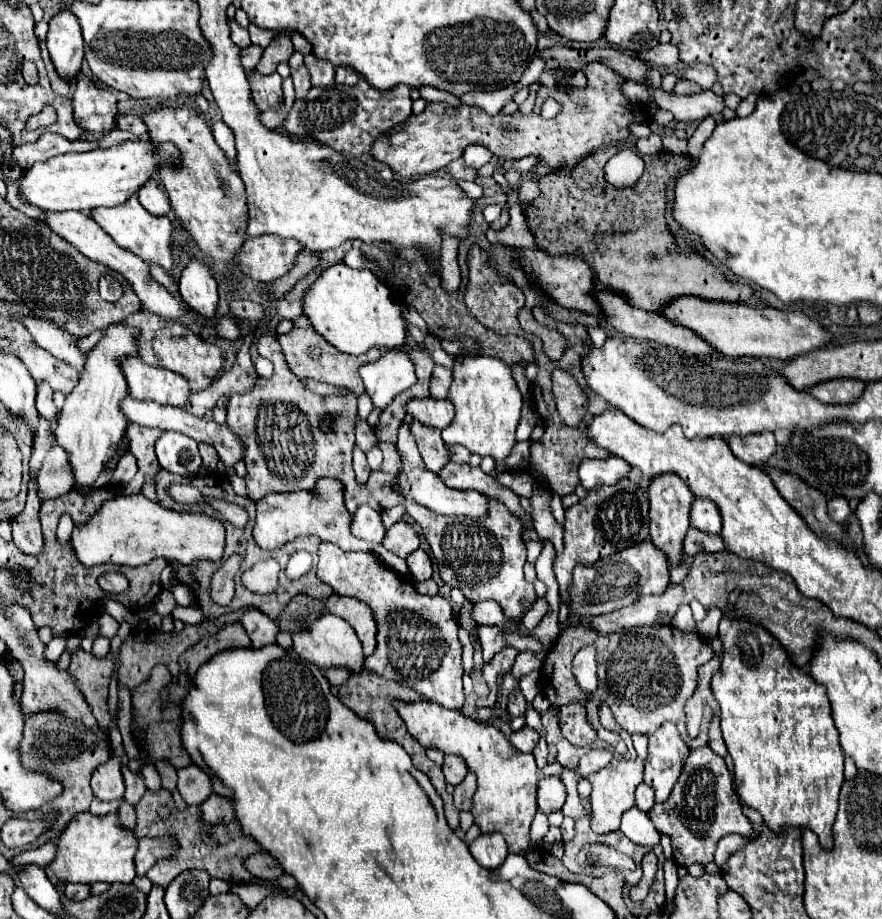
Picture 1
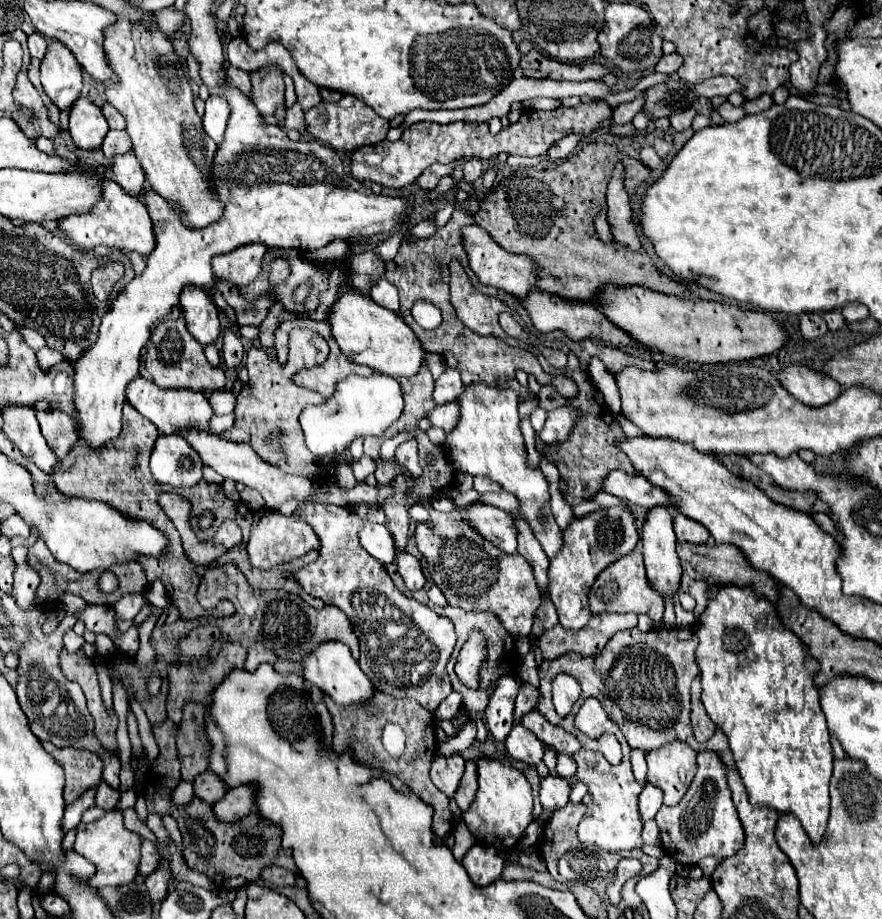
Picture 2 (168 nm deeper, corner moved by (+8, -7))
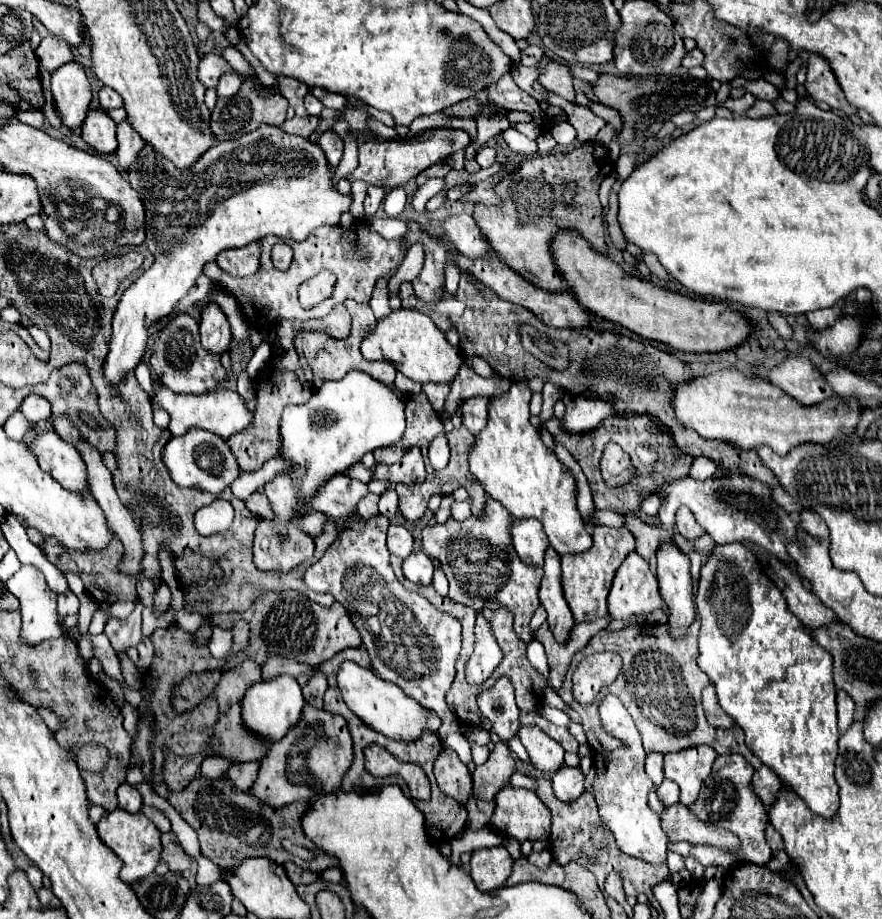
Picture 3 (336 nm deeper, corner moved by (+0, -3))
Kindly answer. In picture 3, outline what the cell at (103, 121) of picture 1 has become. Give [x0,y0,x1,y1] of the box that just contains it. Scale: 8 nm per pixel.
[81,109,117,155]

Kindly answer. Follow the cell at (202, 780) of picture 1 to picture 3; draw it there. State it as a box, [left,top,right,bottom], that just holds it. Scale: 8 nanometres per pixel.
[227,761,259,791]

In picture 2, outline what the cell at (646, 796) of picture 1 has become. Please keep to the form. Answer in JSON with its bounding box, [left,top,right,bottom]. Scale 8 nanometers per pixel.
[639,783,663,821]

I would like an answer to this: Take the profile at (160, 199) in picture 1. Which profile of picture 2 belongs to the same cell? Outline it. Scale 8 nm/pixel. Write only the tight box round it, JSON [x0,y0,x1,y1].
[111,151,145,199]

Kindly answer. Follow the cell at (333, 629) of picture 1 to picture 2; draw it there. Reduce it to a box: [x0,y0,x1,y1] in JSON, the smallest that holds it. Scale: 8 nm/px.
[301,641,373,705]

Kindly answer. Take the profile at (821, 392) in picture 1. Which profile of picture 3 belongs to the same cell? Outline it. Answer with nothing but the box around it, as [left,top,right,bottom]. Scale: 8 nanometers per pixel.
[769,357,833,405]

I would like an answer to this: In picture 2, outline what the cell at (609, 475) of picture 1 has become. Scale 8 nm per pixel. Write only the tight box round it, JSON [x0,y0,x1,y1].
[603,471,671,509]

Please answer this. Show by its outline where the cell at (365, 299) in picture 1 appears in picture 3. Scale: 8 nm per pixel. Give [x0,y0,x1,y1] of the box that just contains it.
[361,309,463,383]

